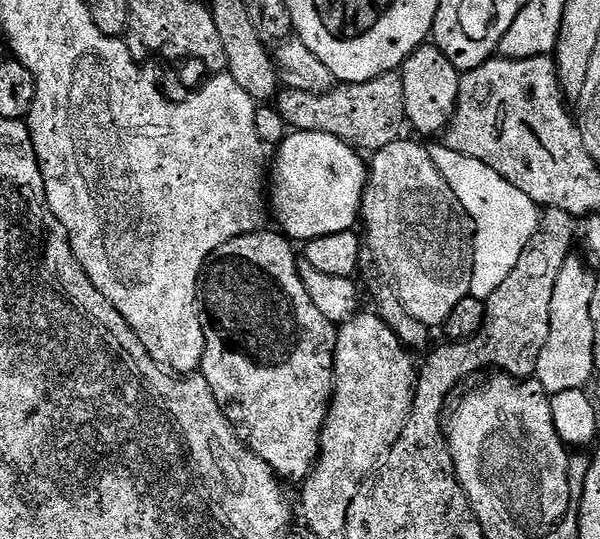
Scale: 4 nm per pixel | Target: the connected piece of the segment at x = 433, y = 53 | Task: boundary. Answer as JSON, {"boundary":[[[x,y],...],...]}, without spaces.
{"boundary":[[[434,44],[419,46],[412,55],[405,60],[399,71],[402,88],[406,92],[407,125],[412,126],[420,134],[443,135],[456,111],[456,101],[460,95],[461,71],[446,60],[446,56]]]}

